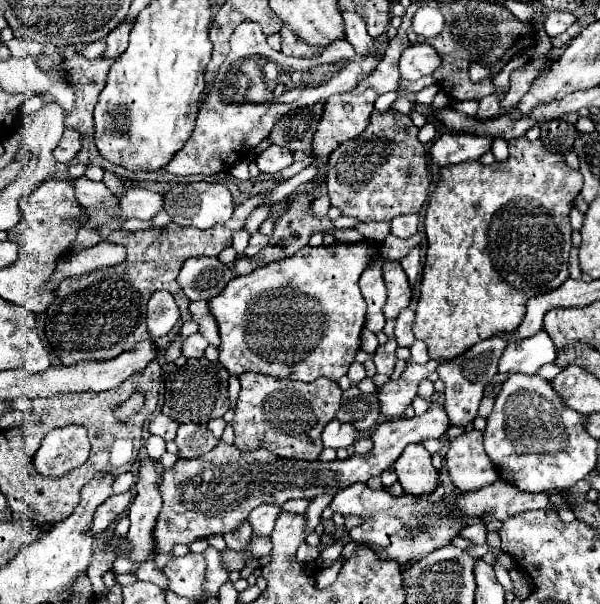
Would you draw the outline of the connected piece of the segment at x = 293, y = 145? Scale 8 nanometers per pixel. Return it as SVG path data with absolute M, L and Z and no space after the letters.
M325 101L311 105L311 107L295 109L287 117L279 119L279 123L273 127L269 139L277 145L287 147L289 151L309 153L313 135L317 131L317 125L319 125L319 119L323 113L323 107L325 107Z

